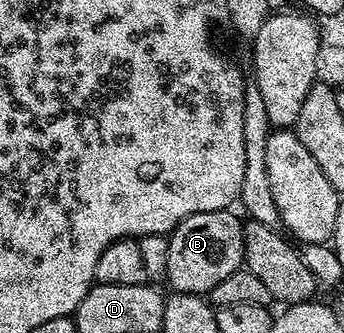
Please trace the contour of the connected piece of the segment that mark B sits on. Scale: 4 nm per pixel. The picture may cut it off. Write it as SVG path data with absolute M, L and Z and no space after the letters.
M220 209L219 211L207 211L196 213L187 219L180 221L173 232L168 234L169 250L167 251L167 271L164 280L169 283L169 289L174 293L196 293L208 295L220 283L227 279L235 270L242 268L245 260L243 251L243 221L237 218L233 211Z

